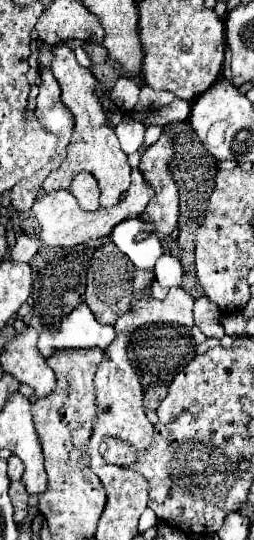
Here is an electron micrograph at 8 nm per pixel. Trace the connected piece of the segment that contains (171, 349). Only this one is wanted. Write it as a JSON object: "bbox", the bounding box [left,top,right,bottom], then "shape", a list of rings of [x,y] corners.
{"bbox":[127,324,195,386],"shape":[[[143,324],[131,334],[131,346],[127,348],[131,362],[139,374],[139,382],[143,386],[169,384],[173,376],[187,366],[187,362],[195,356],[195,344],[191,336],[191,328],[187,326],[167,326],[167,324]]]}

